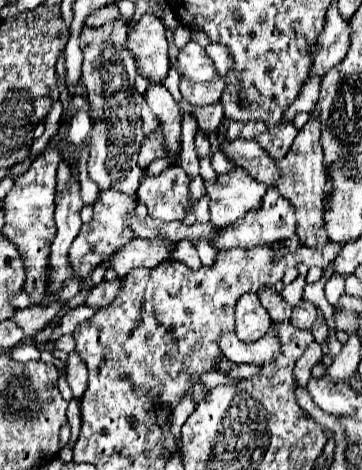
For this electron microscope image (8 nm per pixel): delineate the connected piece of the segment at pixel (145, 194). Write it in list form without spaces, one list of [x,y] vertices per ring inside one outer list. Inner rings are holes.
[[[179,164],[175,168],[167,168],[159,176],[143,176],[139,190],[137,190],[137,198],[149,208],[151,218],[162,221],[183,220],[186,210],[194,208],[197,222],[201,222],[201,224],[209,222],[209,200],[207,200],[207,196],[203,196],[201,200],[196,202],[189,200],[189,178]]]

